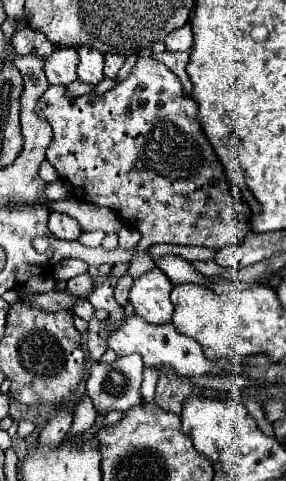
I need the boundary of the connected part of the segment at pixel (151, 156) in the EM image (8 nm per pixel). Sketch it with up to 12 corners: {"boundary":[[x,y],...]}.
{"boundary":[[155,58],[51,86],[47,160],[153,244],[253,232],[197,104]]}

